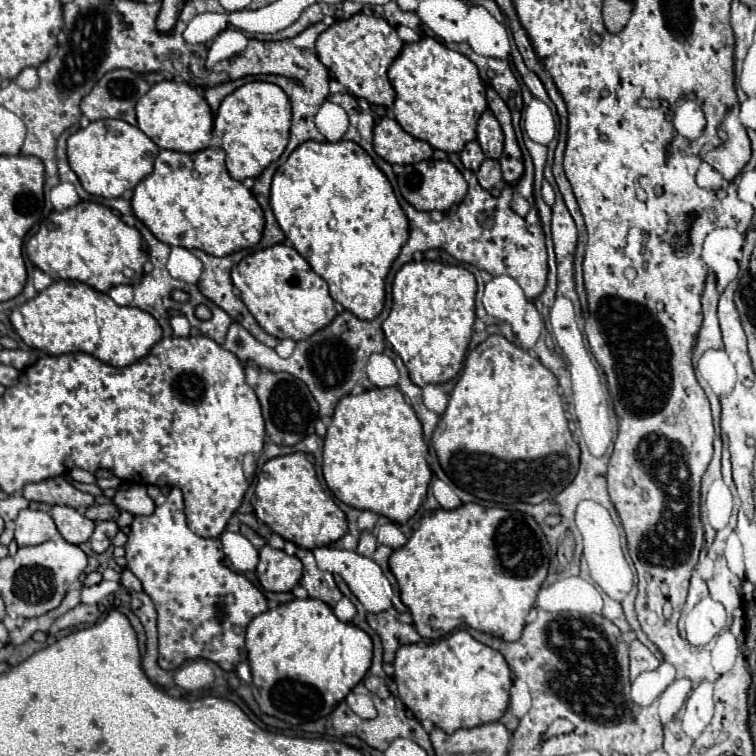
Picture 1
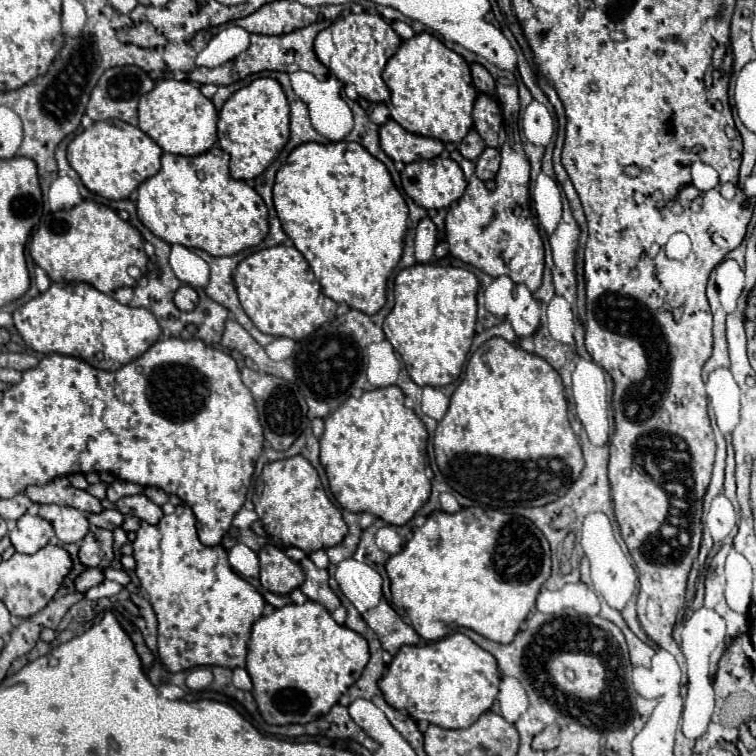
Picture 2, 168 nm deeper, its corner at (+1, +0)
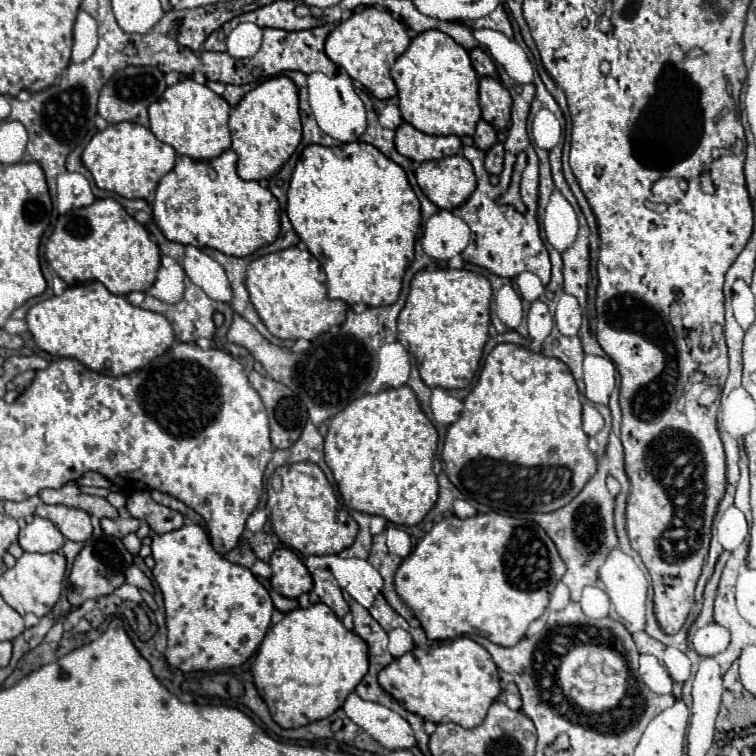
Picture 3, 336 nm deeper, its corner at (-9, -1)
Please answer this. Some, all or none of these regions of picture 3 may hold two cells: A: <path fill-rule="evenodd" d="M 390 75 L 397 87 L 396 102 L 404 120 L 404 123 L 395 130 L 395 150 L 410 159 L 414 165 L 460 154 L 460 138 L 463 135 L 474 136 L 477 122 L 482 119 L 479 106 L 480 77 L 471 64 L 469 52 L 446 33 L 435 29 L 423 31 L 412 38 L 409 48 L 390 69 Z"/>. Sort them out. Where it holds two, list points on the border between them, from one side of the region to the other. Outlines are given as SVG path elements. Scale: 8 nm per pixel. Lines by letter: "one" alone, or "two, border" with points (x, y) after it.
A: two, border (404, 122), (409, 122), (428, 134), (455, 134), (459, 138)

